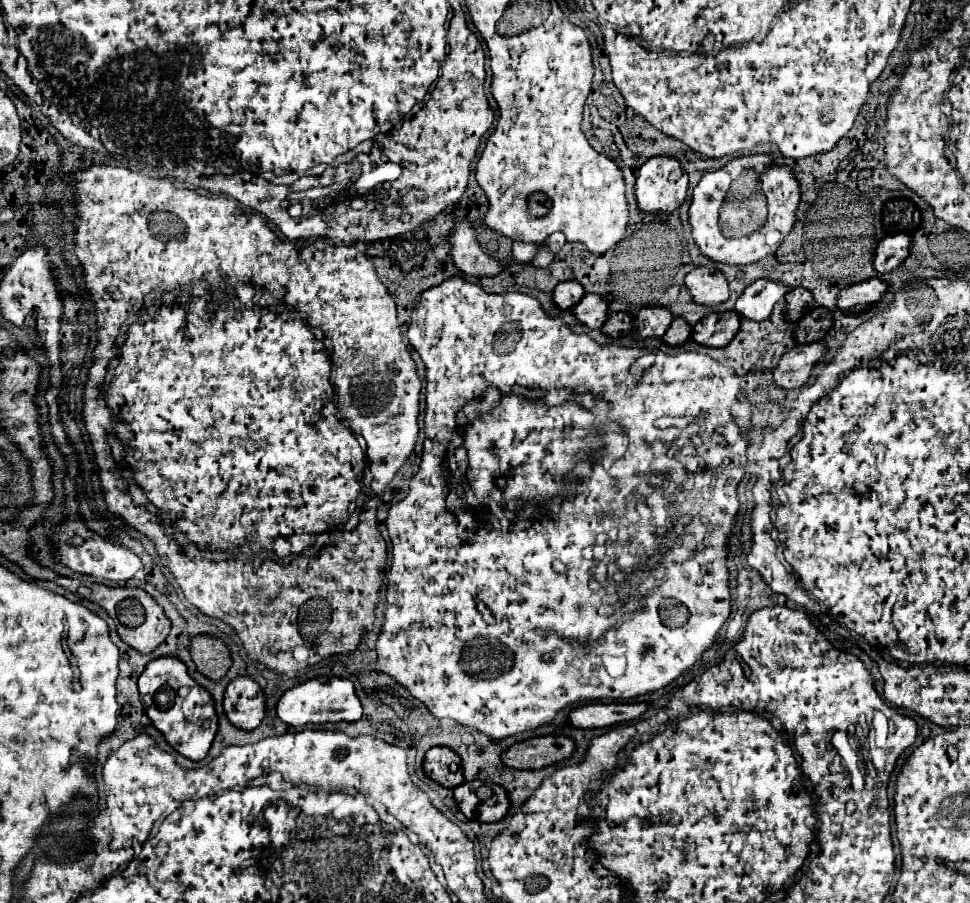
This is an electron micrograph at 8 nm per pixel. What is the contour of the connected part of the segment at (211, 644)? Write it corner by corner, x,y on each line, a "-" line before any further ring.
205,634
195,636
191,640
189,650
191,650
191,658
197,670
213,682
219,682
231,668
229,648
213,636
205,636

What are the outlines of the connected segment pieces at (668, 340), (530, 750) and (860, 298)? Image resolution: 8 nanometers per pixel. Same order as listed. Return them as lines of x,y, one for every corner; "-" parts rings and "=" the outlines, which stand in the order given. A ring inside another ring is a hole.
675,318
661,340
663,340
667,346
681,346
681,344
685,344
685,342
689,340
689,336
691,336
689,324
683,322
683,318
=
563,734
535,736
523,742
515,742
501,754
501,762
509,768
545,768
571,756
575,742
=
871,278
861,284
847,286
837,296
837,308
843,310
845,314
859,314
863,308
873,306
881,298
885,288
887,284
879,278

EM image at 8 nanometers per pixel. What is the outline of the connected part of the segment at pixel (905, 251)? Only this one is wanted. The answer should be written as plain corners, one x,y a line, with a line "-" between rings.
907,234
885,236
875,250
873,268
877,272
889,272
897,268
909,256
909,246
911,246
911,238

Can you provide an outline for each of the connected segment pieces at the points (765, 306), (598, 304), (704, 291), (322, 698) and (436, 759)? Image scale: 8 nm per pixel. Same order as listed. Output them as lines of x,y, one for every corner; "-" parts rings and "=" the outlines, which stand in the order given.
753,282
753,286
747,286
737,300
735,312
739,314
739,318
761,322
769,318
775,302
781,300
785,294
785,286
777,286
777,282
=
585,294
583,300
573,306
573,316
587,328
599,330
607,320
607,302
599,294
=
705,266
693,268
685,276
685,288
691,294
691,300
703,306
715,306
729,298
729,286
725,282
725,276
=
315,678
287,690
277,702
277,716
281,722
303,728
307,724
325,724
325,722
357,722
363,716
361,702
355,694
353,682
345,678
=
435,746
425,754
423,772
445,788
455,788
463,782
461,758
445,746

